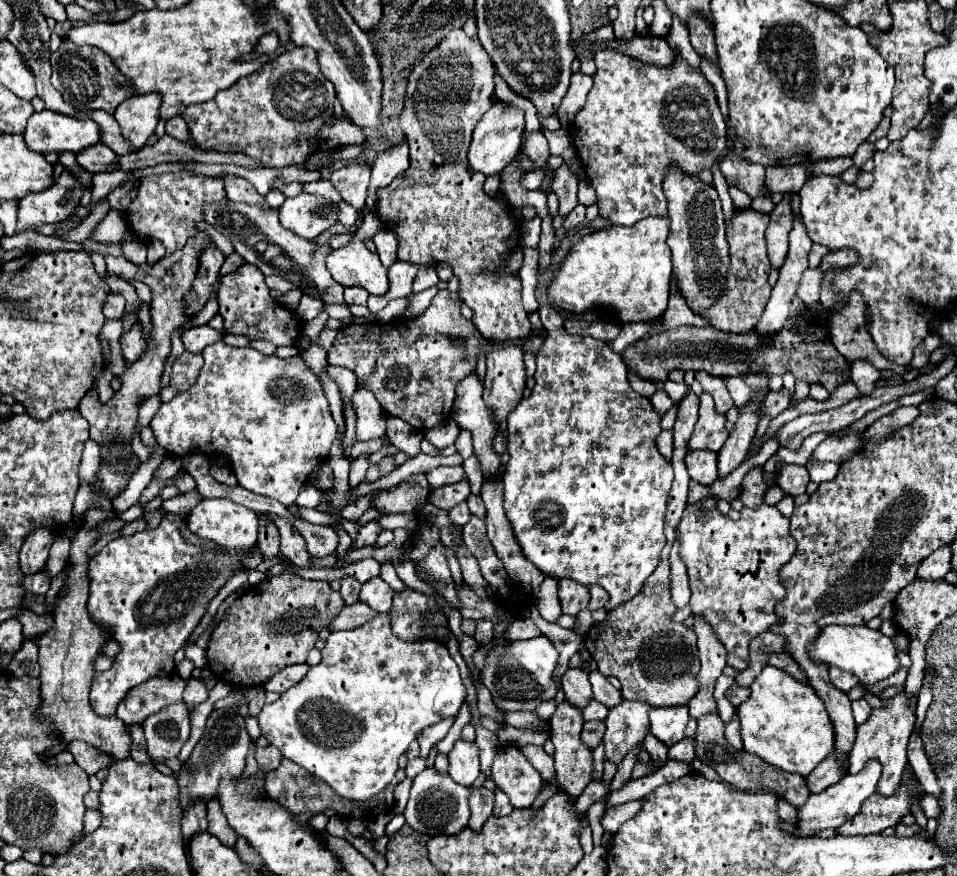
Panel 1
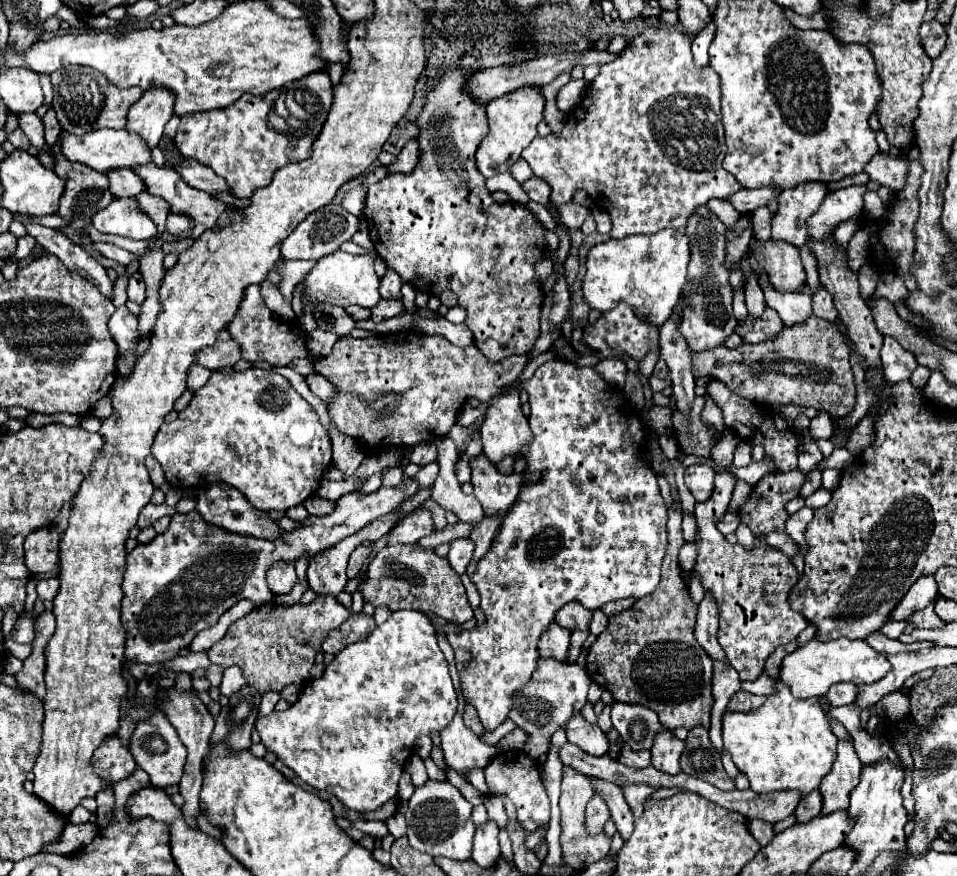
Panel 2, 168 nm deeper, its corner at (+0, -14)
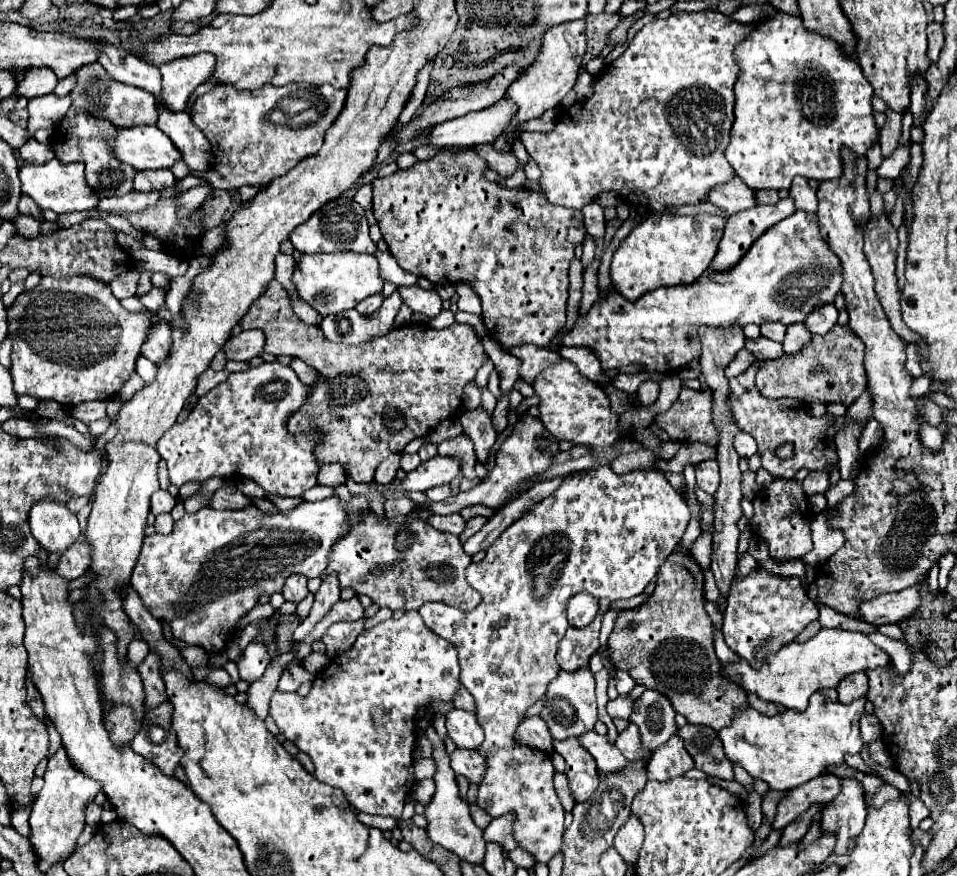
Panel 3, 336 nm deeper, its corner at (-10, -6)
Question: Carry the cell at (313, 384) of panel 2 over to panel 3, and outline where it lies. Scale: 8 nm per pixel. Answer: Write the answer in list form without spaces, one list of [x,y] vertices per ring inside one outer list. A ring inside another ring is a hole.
[[[292,360],[292,370],[298,374],[298,378],[304,382],[304,384],[308,384],[308,386],[314,386],[318,380],[318,372],[316,370],[312,370],[312,366],[308,366],[306,362],[302,362],[302,360]]]

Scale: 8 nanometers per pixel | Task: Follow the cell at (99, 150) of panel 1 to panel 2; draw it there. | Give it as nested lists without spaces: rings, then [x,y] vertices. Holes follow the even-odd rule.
[[[112,170],[108,172],[110,178],[110,192],[116,198],[126,198],[126,196],[138,196],[142,192],[146,192],[146,184],[142,182],[142,178],[138,178],[138,174],[134,174],[134,170]]]

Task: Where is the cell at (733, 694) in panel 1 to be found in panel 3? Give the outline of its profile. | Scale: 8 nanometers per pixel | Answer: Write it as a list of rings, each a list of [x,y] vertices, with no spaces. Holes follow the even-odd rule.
[[[748,694],[748,704],[752,706],[752,708],[756,708],[758,712],[762,712],[762,714],[766,714],[766,716],[774,716],[774,714],[778,714],[778,712],[782,712],[784,710],[784,706],[780,706],[780,704],[770,704],[770,702],[764,702],[762,698],[756,698],[756,694]]]

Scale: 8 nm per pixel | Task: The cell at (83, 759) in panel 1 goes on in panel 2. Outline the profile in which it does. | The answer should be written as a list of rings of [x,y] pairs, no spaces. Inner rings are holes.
[[[118,736],[106,738],[106,742],[102,742],[94,752],[94,772],[110,784],[128,778],[134,770],[136,762]]]

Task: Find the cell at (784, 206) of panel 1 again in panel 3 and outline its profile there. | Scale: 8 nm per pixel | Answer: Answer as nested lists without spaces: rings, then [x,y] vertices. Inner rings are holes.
[[[794,178],[792,186],[790,186],[790,198],[794,200],[794,206],[804,210],[808,214],[810,220],[816,220],[816,190],[818,190],[820,182],[816,180],[808,180],[808,178]]]

